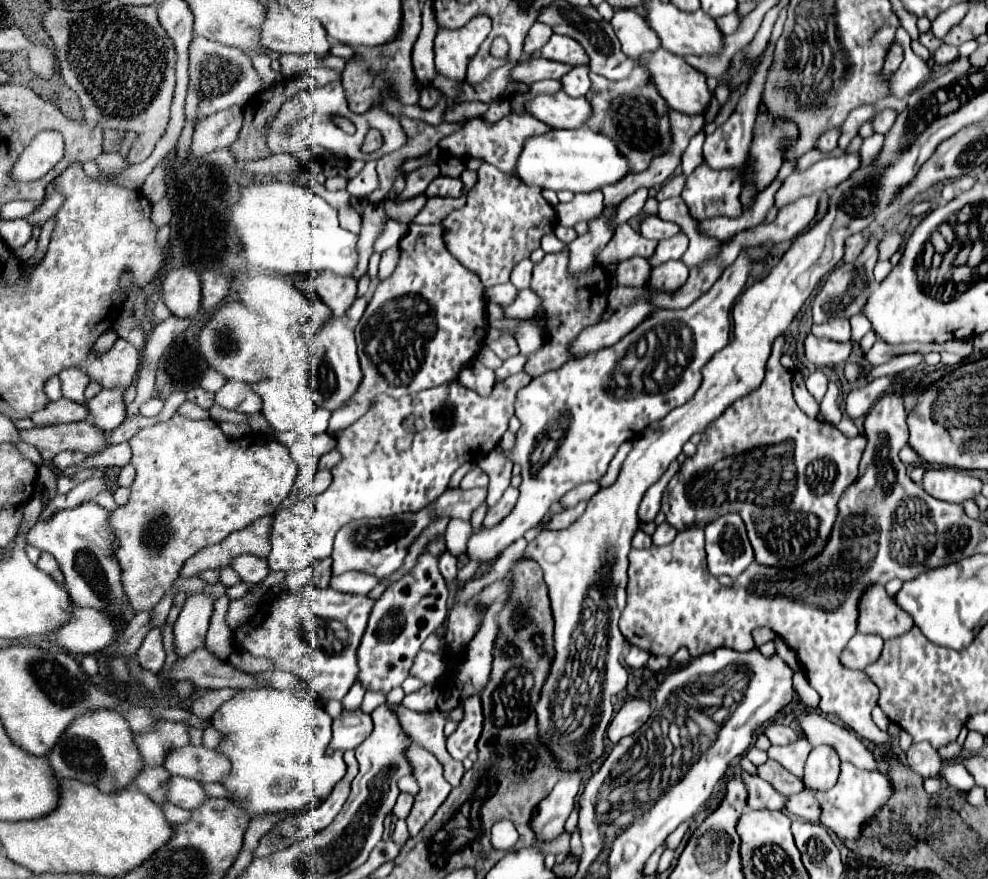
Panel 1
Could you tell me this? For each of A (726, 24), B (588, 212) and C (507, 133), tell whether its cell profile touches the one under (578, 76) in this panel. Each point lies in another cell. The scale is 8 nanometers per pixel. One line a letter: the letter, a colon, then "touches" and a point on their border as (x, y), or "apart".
A: apart
B: apart
C: apart

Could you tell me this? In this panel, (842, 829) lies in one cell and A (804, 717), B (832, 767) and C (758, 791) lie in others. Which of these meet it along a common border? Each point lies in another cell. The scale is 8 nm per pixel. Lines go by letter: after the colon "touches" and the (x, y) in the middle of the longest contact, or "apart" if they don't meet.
A: touches (857, 766)
B: touches (836, 781)
C: apart

